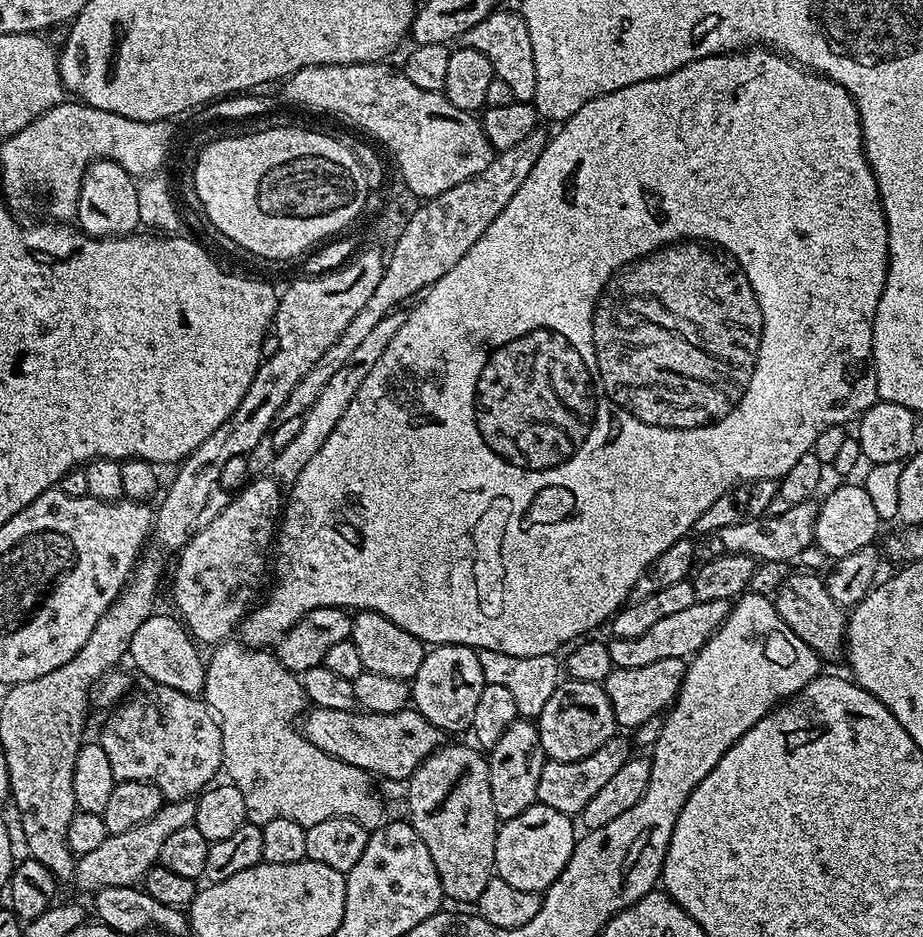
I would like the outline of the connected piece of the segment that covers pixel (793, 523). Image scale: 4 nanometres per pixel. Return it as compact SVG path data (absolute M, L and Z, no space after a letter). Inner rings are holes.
M815 499L798 502L798 506L790 506L790 510L782 514L765 514L750 522L738 522L738 526L722 526L722 530L714 534L714 540L720 543L721 553L746 554L757 562L792 562L802 554L802 550L814 543L819 513L820 509Z

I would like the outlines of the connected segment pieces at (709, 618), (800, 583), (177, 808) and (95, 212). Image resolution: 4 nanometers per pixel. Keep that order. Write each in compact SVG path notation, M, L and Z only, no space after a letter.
M697 600L694 606L680 611L678 614L670 614L667 618L660 619L646 634L638 634L638 638L612 638L607 641L612 659L613 668L633 668L634 666L650 666L650 662L662 662L662 658L691 658L696 655L712 635L722 626L722 622L728 617L730 604L726 600L714 602L702 602Z
M812 572L789 573L782 586L776 592L774 603L782 622L816 651L817 656L827 658L836 656L845 651L846 633L848 631L848 618L845 609L832 600L825 581Z
M174 800L165 802L154 814L154 818L146 818L146 822L134 826L130 830L122 830L122 834L109 834L90 854L82 854L76 861L77 884L87 894L95 894L106 886L126 886L131 888L143 881L151 868L159 865L162 845L170 838L170 834L182 830L182 826L190 826L196 819L196 800Z
M94 160L82 178L82 190L76 203L75 223L88 236L127 236L141 227L138 218L138 180L113 160Z

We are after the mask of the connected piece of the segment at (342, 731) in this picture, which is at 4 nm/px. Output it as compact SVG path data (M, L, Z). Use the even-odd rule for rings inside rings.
M313 707L303 717L302 731L311 744L318 746L318 750L350 766L358 766L373 777L385 776L388 780L400 782L407 781L416 767L433 755L446 740L445 733L434 726L434 722L430 722L421 712L411 707L394 714Z

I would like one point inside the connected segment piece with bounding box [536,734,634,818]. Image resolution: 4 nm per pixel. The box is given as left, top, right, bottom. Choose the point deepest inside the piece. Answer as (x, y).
(565, 786)

